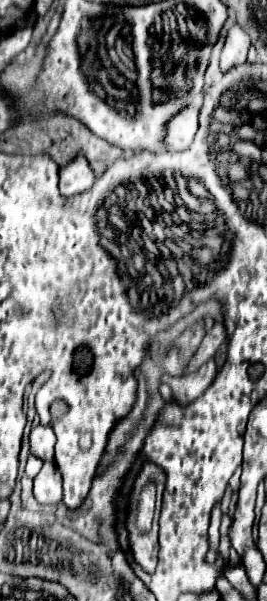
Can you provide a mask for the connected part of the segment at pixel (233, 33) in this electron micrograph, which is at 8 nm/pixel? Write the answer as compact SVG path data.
M234 25L228 31L226 41L224 41L224 49L222 49L222 55L220 55L220 69L226 71L226 69L230 69L230 65L244 63L248 47L250 47L248 33L240 25Z

